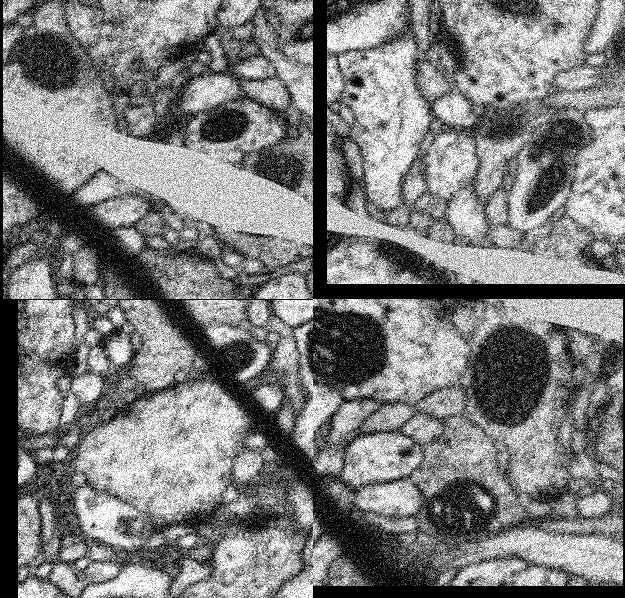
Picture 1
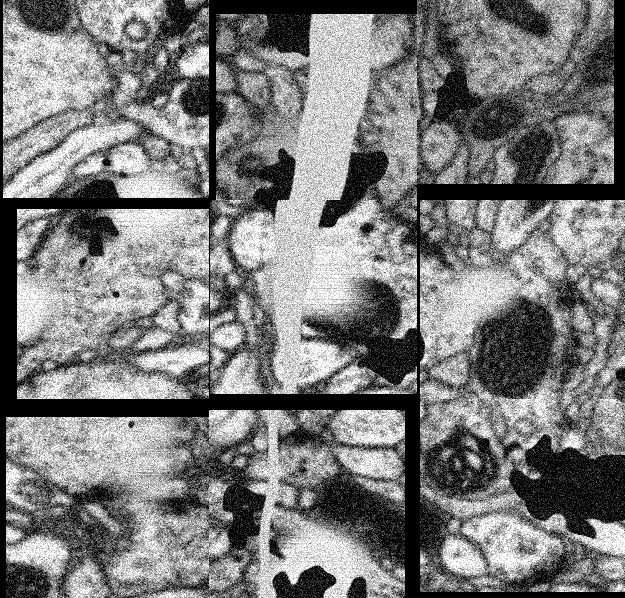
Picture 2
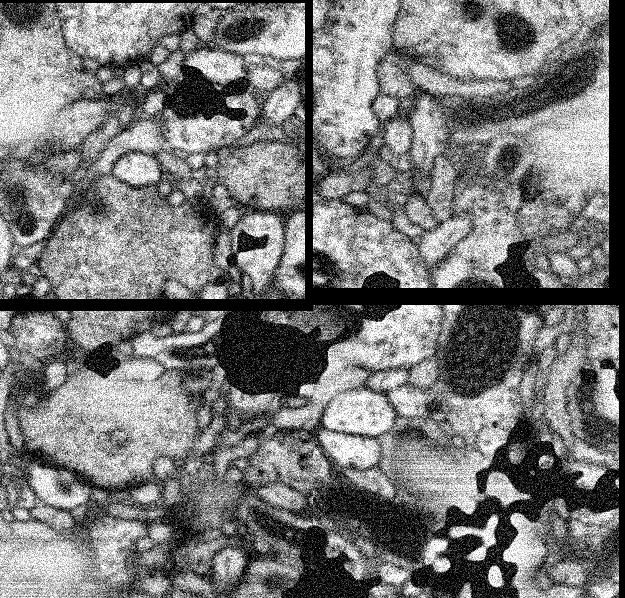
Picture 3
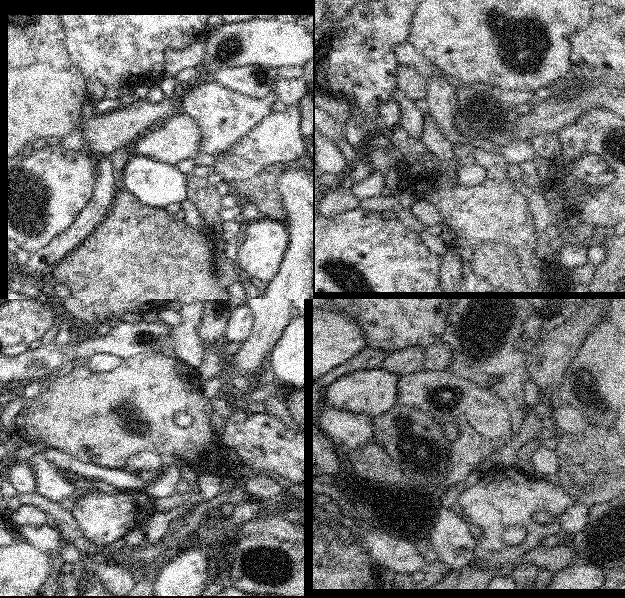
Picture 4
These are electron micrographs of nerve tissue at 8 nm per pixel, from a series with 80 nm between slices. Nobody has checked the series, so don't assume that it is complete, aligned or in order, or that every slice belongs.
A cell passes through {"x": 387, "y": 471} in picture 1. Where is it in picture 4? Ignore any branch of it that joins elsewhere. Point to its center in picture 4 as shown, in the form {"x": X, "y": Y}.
{"x": 368, "y": 391}

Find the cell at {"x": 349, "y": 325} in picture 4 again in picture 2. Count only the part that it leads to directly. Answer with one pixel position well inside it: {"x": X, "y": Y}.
{"x": 309, "y": 362}

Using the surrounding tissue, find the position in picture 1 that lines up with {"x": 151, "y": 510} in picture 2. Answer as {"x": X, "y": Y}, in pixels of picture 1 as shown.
{"x": 239, "y": 531}

